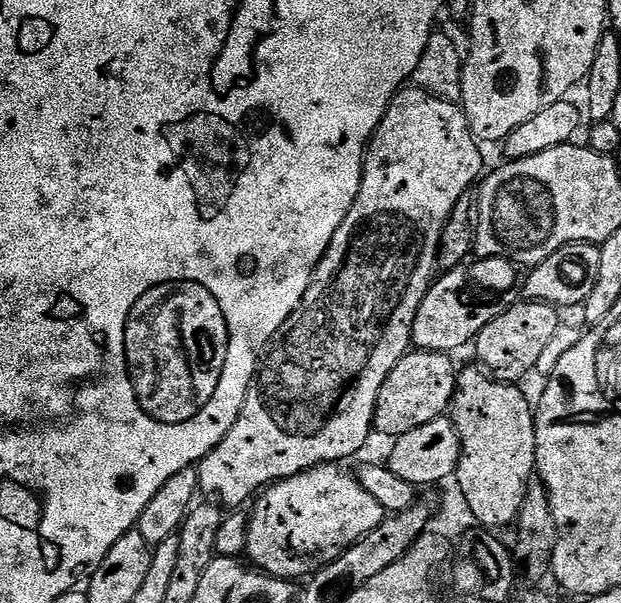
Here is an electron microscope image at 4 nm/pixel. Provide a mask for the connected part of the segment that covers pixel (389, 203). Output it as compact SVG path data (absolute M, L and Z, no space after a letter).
M417 86L407 87L401 94L395 96L390 103L390 109L384 114L380 126L370 138L362 166L362 189L352 206L352 210L348 210L348 218L344 218L340 230L336 230L324 258L315 268L314 279L310 281L300 306L291 314L288 322L284 322L284 326L280 326L278 333L270 339L269 345L261 357L254 381L251 382L248 394L244 398L244 406L240 410L232 430L228 430L224 439L196 465L198 486L203 493L215 492L218 495L216 500L219 505L230 510L238 510L243 507L242 503L246 499L249 501L251 498L257 497L267 486L276 484L279 480L286 480L289 476L307 472L310 468L316 468L320 464L343 462L342 460L356 455L365 446L366 439L372 436L376 398L380 394L380 386L384 386L388 374L392 374L396 365L406 357L407 352L411 351L410 335L412 334L414 319L424 302L426 292L436 279L438 247L442 241L442 231L446 225L446 219L452 214L452 206L456 206L459 198L467 195L470 187L474 183L475 187L483 175L482 152L478 148L481 148L479 141L475 140L470 132L470 123L466 121L466 114L458 104L437 100L435 96L430 96Z

